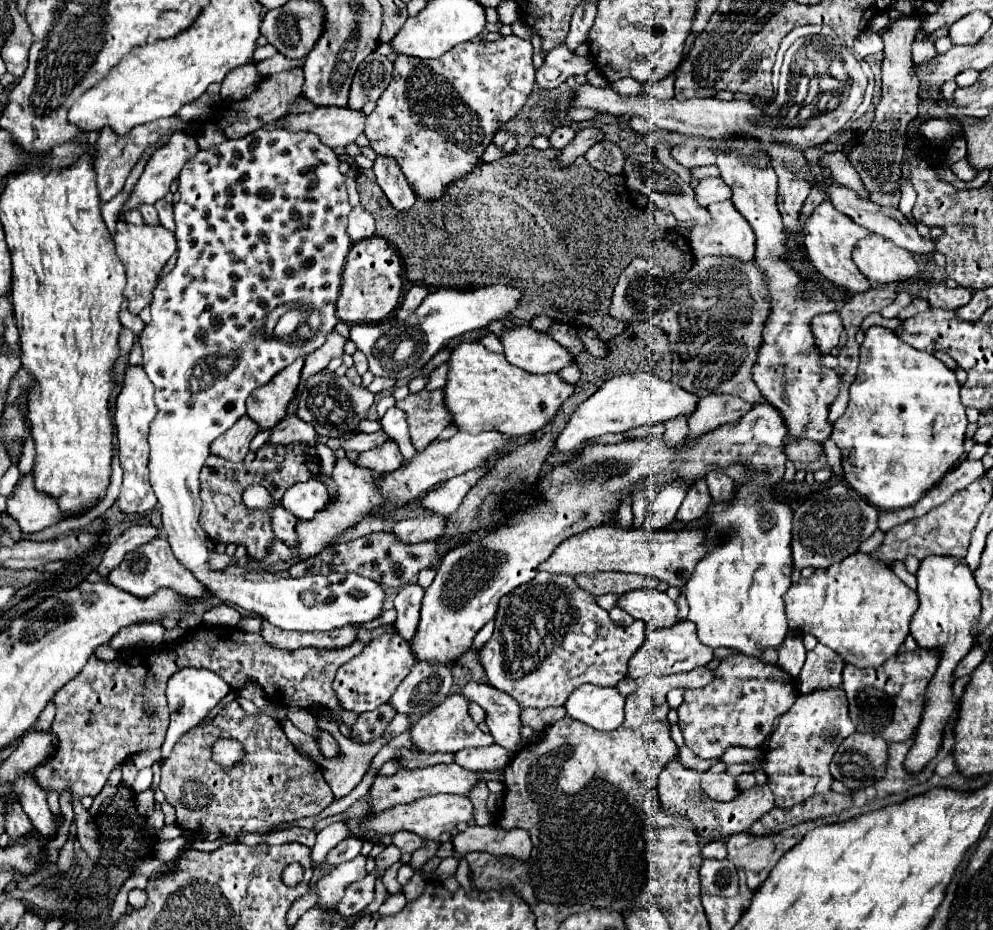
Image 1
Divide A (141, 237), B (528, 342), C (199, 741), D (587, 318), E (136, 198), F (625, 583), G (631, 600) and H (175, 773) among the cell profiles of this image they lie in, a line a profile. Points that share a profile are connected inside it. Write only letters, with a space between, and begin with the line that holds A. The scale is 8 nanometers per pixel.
A
B
C H
D
E
F
G

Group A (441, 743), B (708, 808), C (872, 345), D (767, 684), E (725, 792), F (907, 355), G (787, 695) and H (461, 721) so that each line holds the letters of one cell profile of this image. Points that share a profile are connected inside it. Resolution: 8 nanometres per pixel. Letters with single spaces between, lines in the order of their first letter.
A H
B
C F
D G
E

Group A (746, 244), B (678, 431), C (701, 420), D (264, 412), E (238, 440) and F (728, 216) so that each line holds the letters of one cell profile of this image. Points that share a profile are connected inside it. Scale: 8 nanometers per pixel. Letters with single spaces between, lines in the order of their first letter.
A F
B
C
D
E

